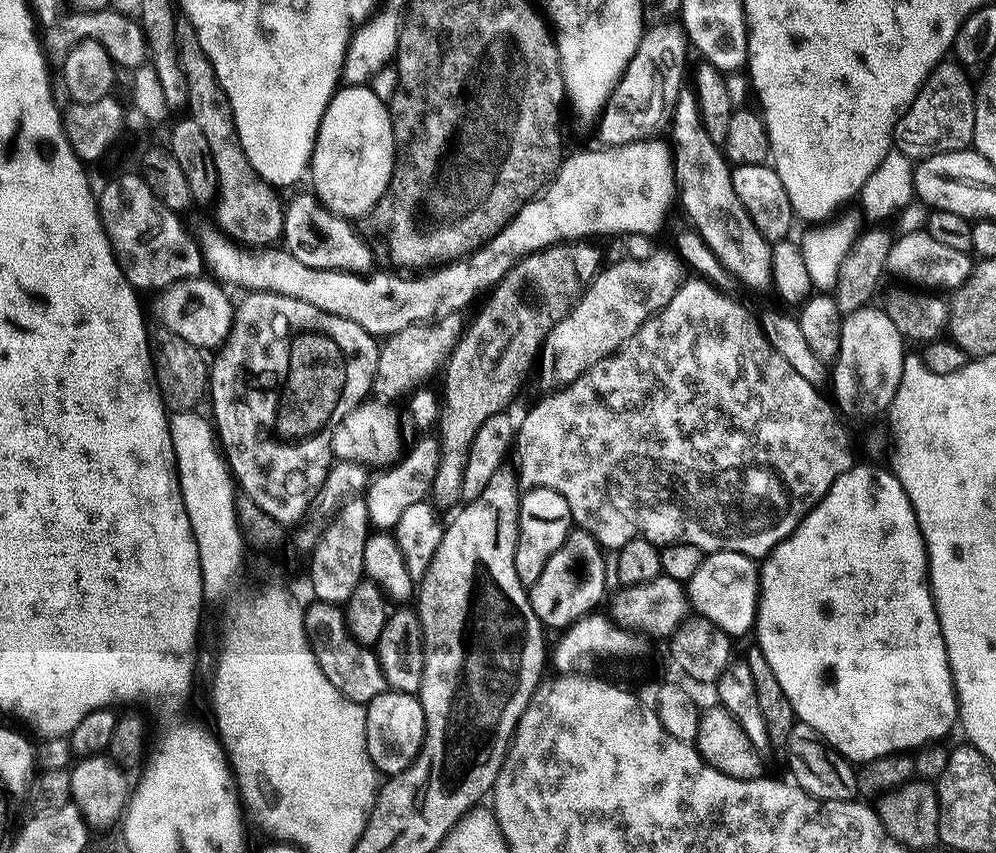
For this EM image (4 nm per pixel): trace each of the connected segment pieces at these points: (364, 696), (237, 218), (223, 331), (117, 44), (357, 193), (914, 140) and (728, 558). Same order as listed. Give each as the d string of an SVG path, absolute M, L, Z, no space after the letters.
M313 599L311 603L312 605L304 608L304 633L322 674L330 678L334 690L338 690L355 704L368 705L375 696L386 691L384 675L375 651L371 647L357 643L349 634L341 605L317 599Z
M190 26L185 27L179 33L180 37L180 61L187 78L188 86L188 103L191 115L202 126L202 134L206 134L206 142L210 142L210 154L214 154L214 168L218 170L220 178L220 203L226 215L221 218L218 224L219 231L225 236L239 242L244 246L272 246L277 243L284 235L284 217L286 208L280 205L281 193L272 185L268 184L256 172L251 160L246 156L246 150L240 141L240 135L236 129L236 119L232 113L230 102L222 90L222 86L216 77L214 66L208 61L208 56L200 48L199 42L196 41L196 32Z
M192 277L172 283L159 291L154 302L154 314L160 326L201 350L215 349L223 344L232 328L234 315L234 304L225 293L227 291L217 281L205 278Z
M112 11L76 12L71 14L72 16L64 14L57 19L55 24L47 25L45 32L48 33L43 33L42 47L48 64L63 65L66 54L70 54L70 50L75 44L83 40L93 40L106 46L112 63L121 69L135 70L139 68L149 59L148 43L144 40L144 31L140 29L139 23L133 17L131 20L128 16L124 17L120 13Z
M344 86L333 92L332 100L328 103L328 109L324 112L324 117L320 123L320 129L316 135L316 145L312 147L312 158L310 161L310 180L312 176L312 188L317 200L328 208L333 215L343 218L353 218L352 216L367 217L371 213L372 208L384 197L384 192L388 188L388 183L392 180L392 168L396 165L396 139L394 138L394 130L392 129L392 113L389 105L380 101L380 96L376 92L371 92L368 86Z
M948 58L928 75L896 126L898 148L906 157L919 162L929 156L962 152L971 145L978 119L978 92L972 89L972 80L964 72L967 72L965 65Z
M709 552L694 578L686 581L689 605L727 636L739 638L753 631L760 594L760 574L753 557L741 552Z

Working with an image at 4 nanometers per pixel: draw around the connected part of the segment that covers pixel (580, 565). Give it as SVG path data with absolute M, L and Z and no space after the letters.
M589 532L568 533L566 542L546 562L546 570L542 570L538 582L530 585L528 600L545 629L563 630L595 609L592 607L604 596L604 556L605 549Z

